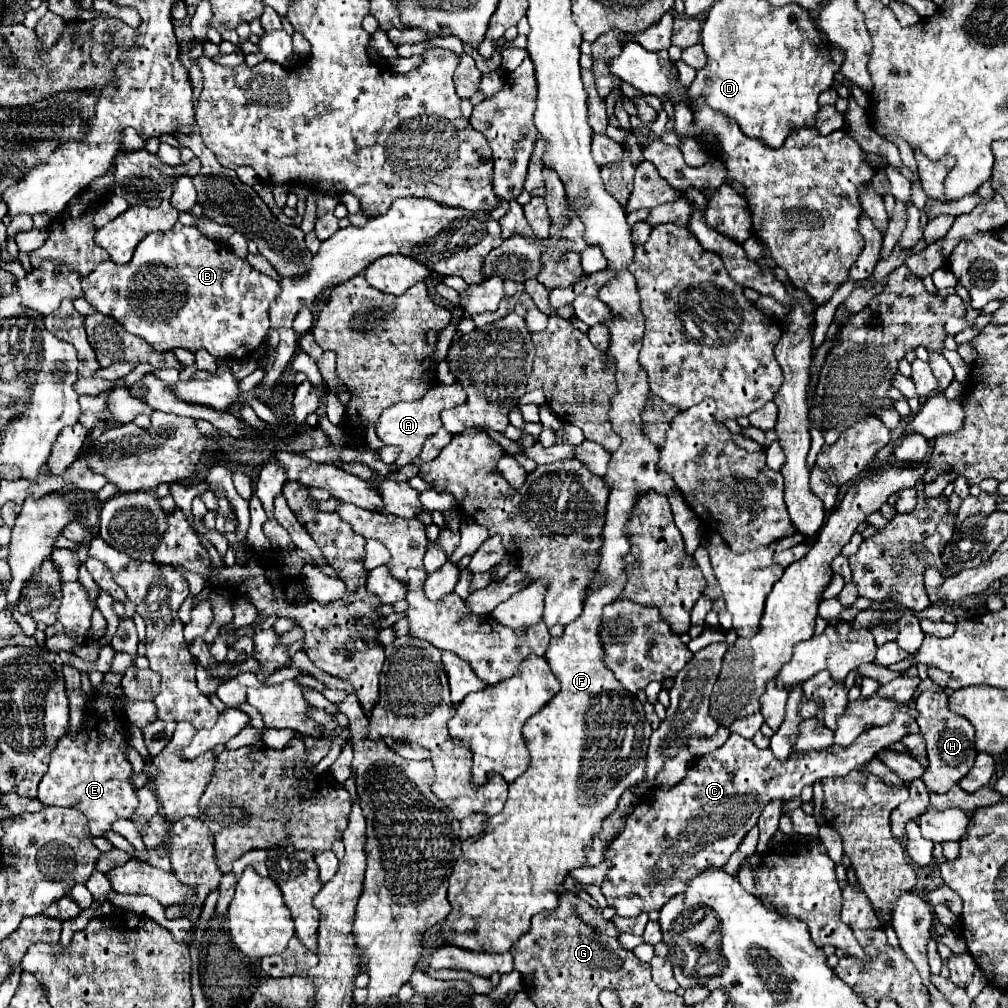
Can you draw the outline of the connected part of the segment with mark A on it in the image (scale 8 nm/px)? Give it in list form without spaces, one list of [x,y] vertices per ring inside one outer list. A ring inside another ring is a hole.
[[[453,383],[453,385],[435,385],[419,401],[397,403],[397,405],[391,405],[389,409],[385,409],[381,413],[379,423],[377,423],[377,435],[379,435],[379,439],[385,445],[397,445],[401,449],[401,453],[397,457],[397,465],[399,467],[409,465],[409,463],[413,463],[419,457],[425,439],[431,437],[433,433],[437,433],[437,429],[441,427],[441,411],[443,409],[451,409],[455,405],[463,405],[465,401],[467,401],[467,395],[463,393],[463,387],[459,383]]]

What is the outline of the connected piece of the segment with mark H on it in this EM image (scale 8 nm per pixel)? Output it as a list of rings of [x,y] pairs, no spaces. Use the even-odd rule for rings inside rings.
[[[923,691],[917,699],[917,723],[919,723],[919,733],[925,737],[927,743],[927,757],[929,757],[929,767],[923,775],[923,783],[927,785],[927,791],[949,791],[955,783],[959,783],[969,769],[975,763],[975,733],[973,727],[969,725],[967,719],[961,715],[955,715],[947,707],[947,695],[945,693],[933,693],[933,691]]]

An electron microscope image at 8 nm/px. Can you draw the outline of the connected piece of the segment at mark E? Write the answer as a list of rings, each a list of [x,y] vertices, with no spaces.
[[[101,683],[101,687],[95,689],[91,699],[87,701],[85,709],[91,709],[91,711],[85,711],[85,723],[83,723],[81,731],[75,737],[71,737],[67,733],[65,737],[61,737],[57,741],[57,745],[55,745],[55,749],[51,753],[49,771],[45,773],[45,777],[39,783],[37,799],[43,805],[57,805],[57,807],[75,807],[75,809],[79,809],[87,817],[87,825],[89,825],[93,837],[101,837],[103,833],[111,831],[111,823],[115,823],[119,819],[131,819],[135,815],[137,805],[139,805],[137,787],[131,783],[133,767],[131,767],[131,763],[127,761],[127,755],[125,755],[127,741],[129,741],[129,725],[125,721],[127,701],[129,699],[123,695],[123,687]]]

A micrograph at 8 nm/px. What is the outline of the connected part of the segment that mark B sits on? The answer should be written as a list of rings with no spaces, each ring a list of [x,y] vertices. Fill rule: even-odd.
[[[177,223],[171,231],[147,235],[147,237],[137,245],[135,255],[133,255],[133,259],[131,259],[127,265],[117,265],[117,263],[113,263],[113,261],[103,261],[103,263],[99,263],[97,269],[95,269],[91,275],[87,275],[87,277],[83,279],[83,291],[85,291],[85,299],[87,299],[97,311],[101,311],[103,315],[113,315],[129,333],[143,337],[143,339],[145,339],[155,351],[159,351],[159,353],[181,347],[181,349],[187,349],[187,351],[191,351],[191,353],[197,353],[199,349],[205,349],[205,351],[209,351],[209,353],[211,353],[213,357],[217,357],[217,359],[225,359],[225,357],[227,357],[227,359],[249,359],[249,357],[255,355],[255,351],[257,351],[257,349],[265,343],[265,339],[267,339],[267,333],[269,333],[269,305],[271,305],[271,301],[275,301],[275,297],[279,295],[279,281],[275,281],[275,279],[271,279],[269,275],[263,275],[263,273],[259,273],[257,269],[253,269],[253,267],[247,263],[247,259],[239,259],[239,257],[229,249],[229,245],[207,239],[197,227],[187,227],[187,225]]]

